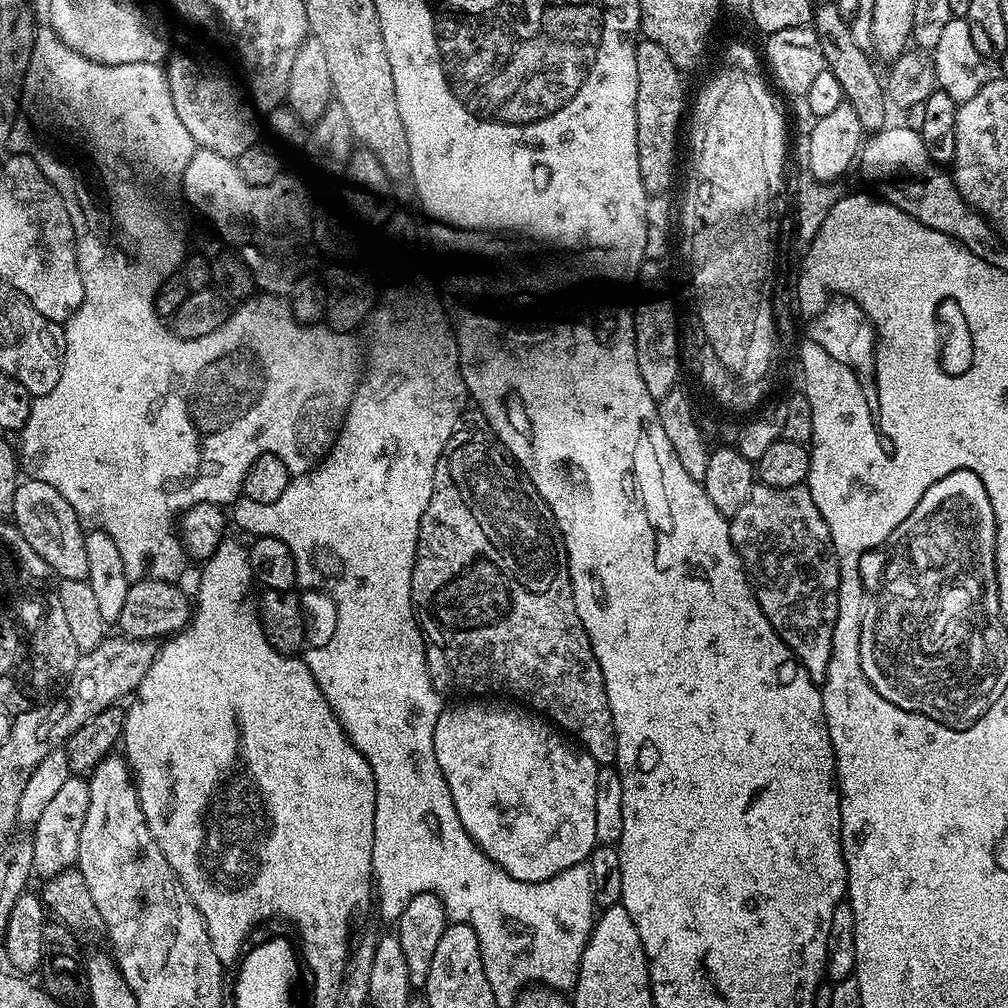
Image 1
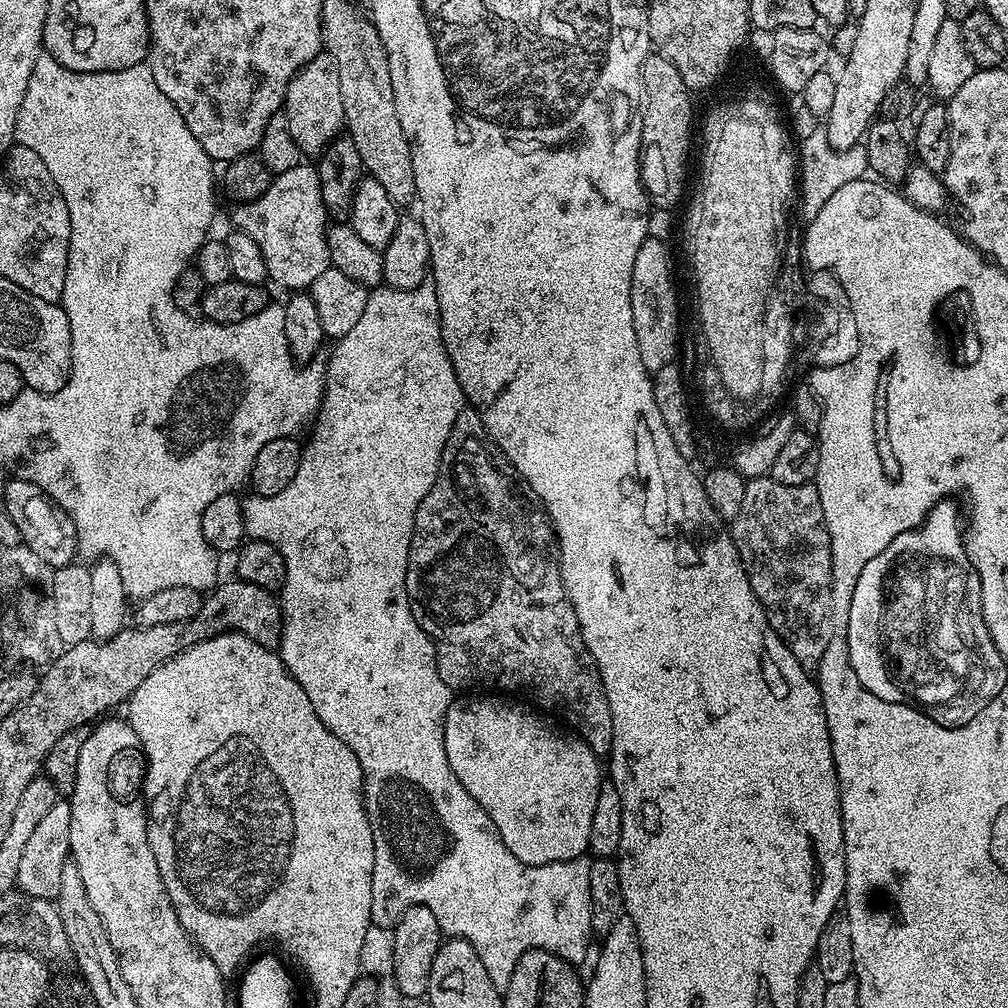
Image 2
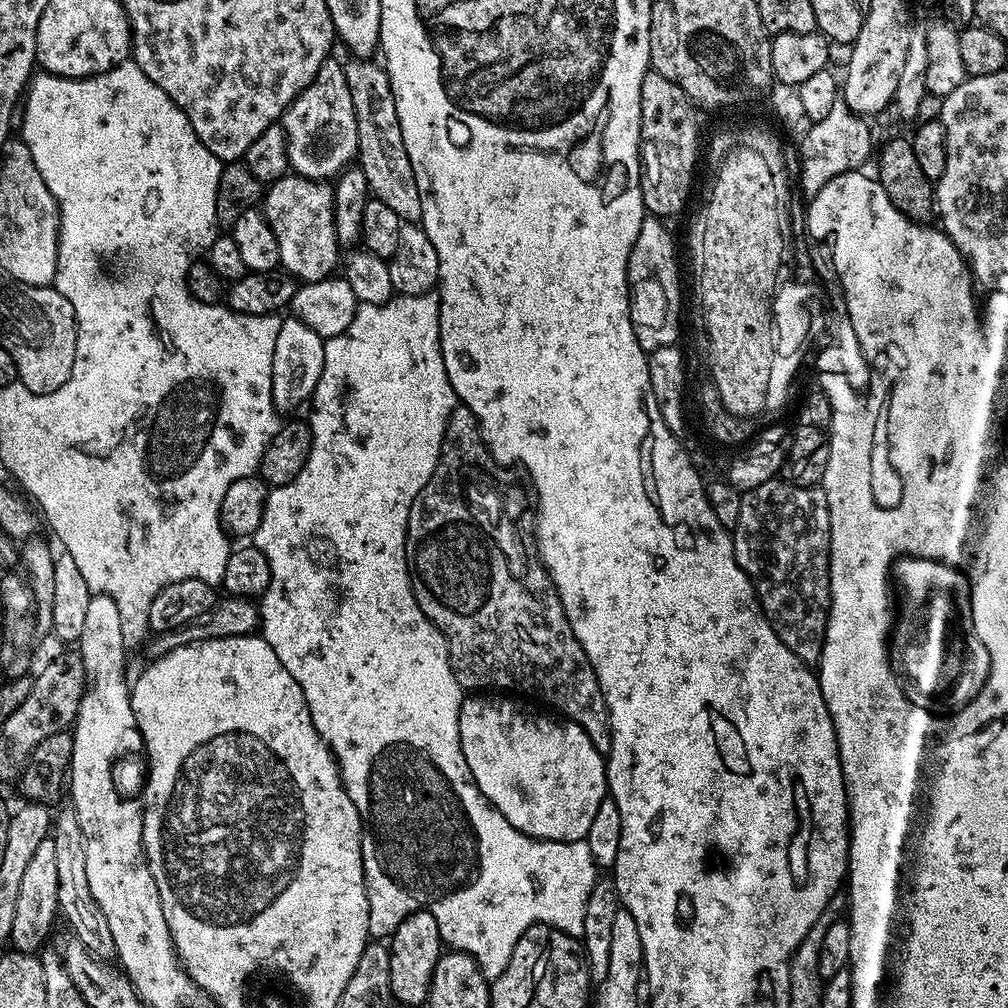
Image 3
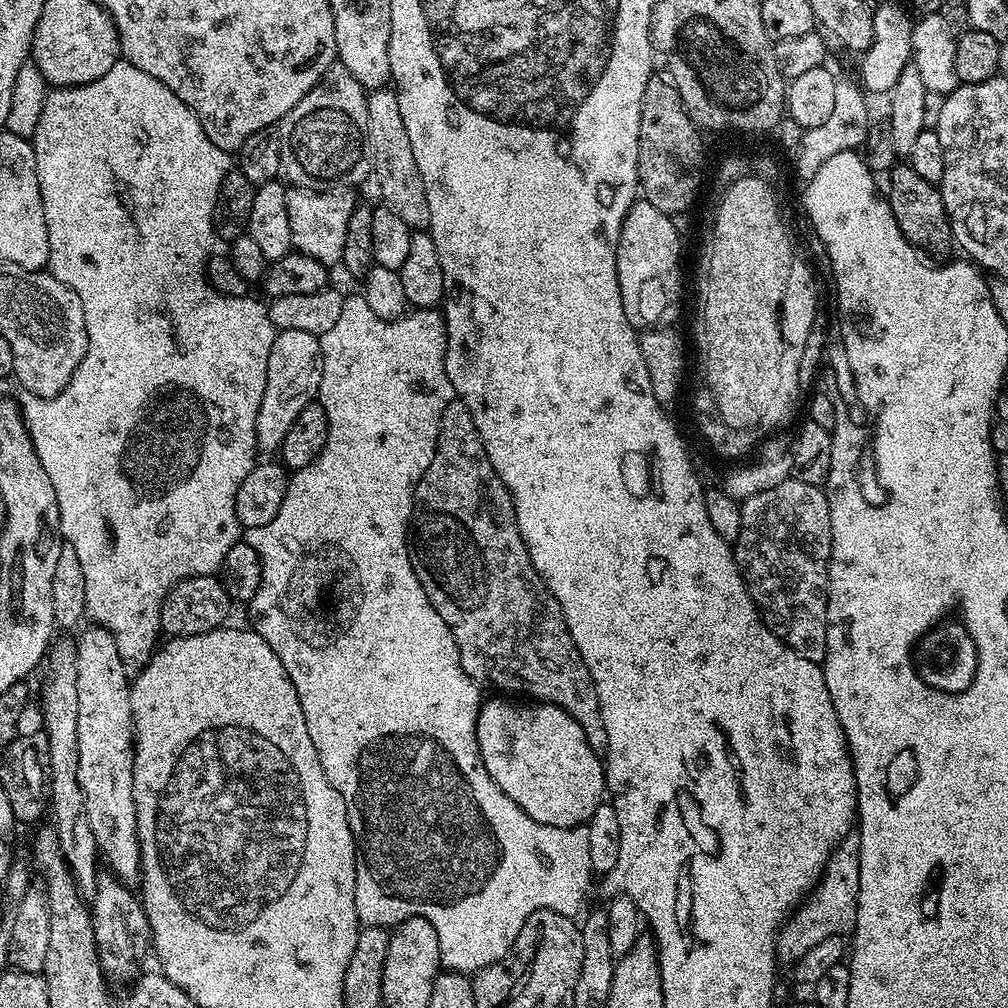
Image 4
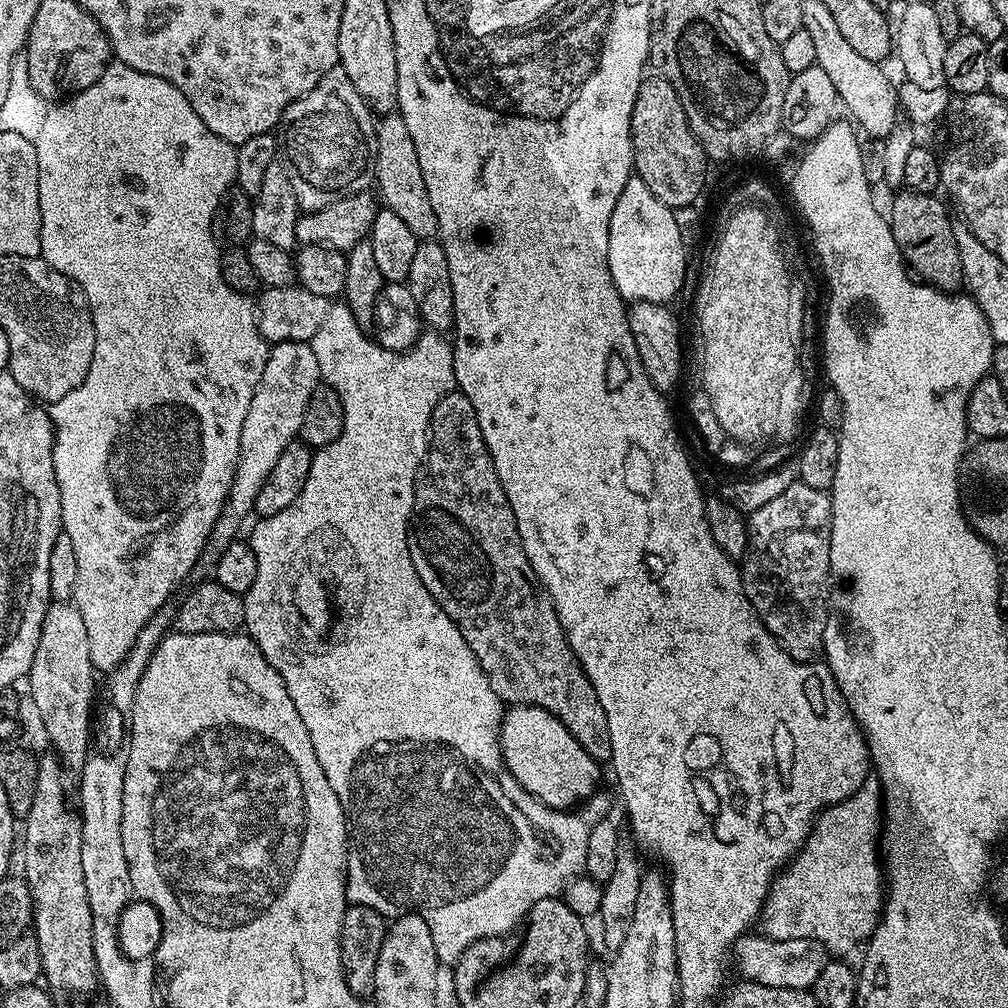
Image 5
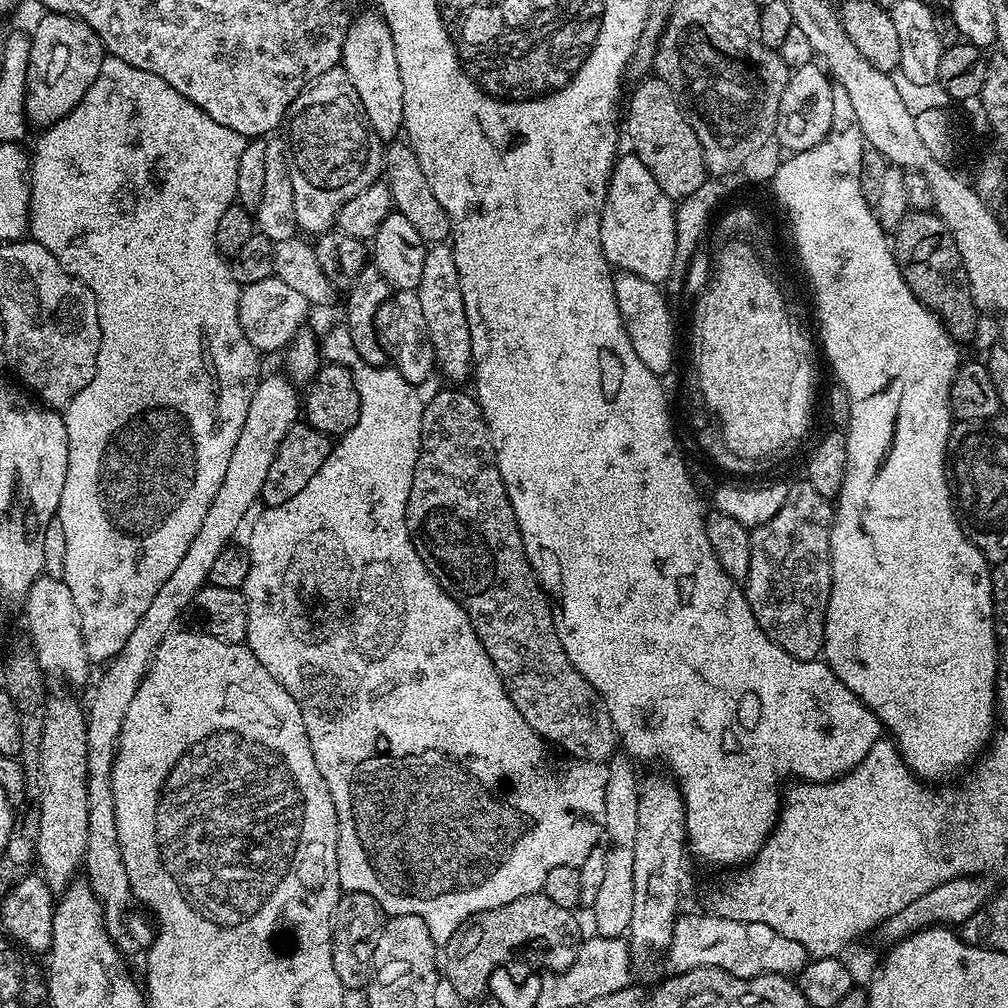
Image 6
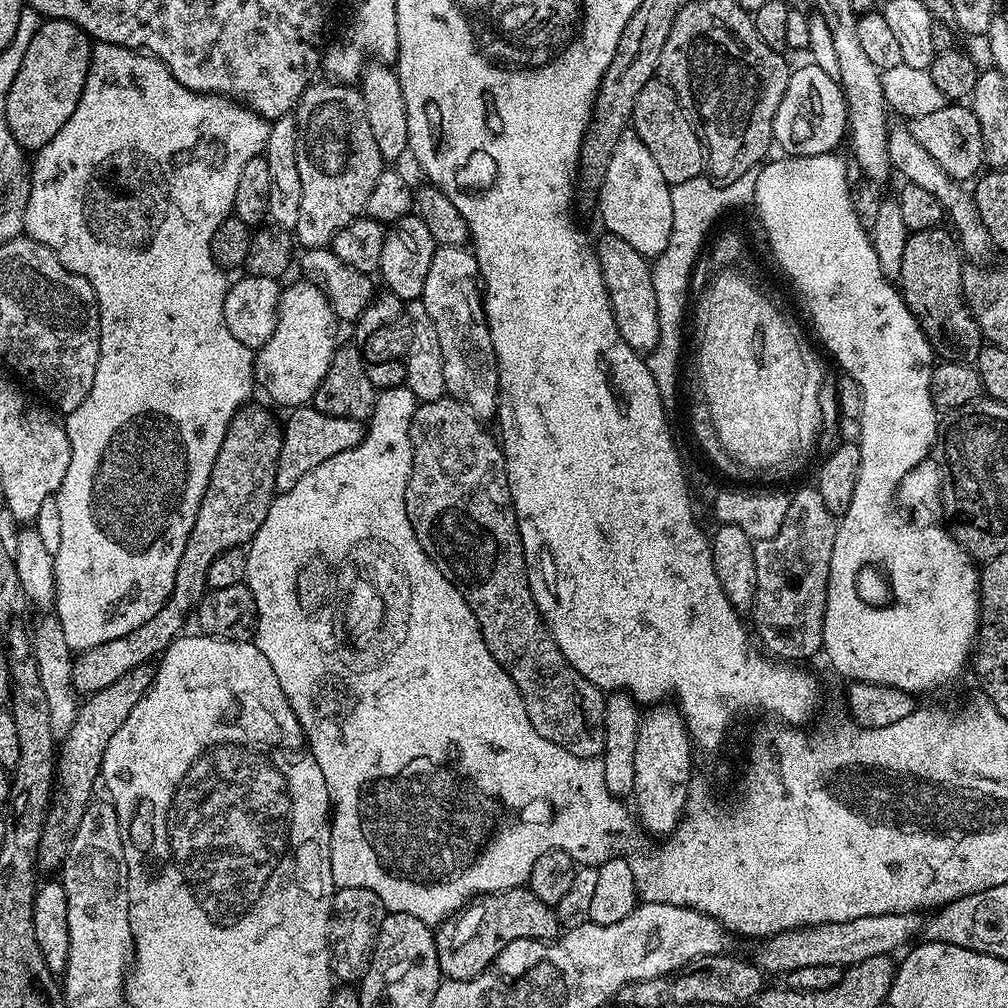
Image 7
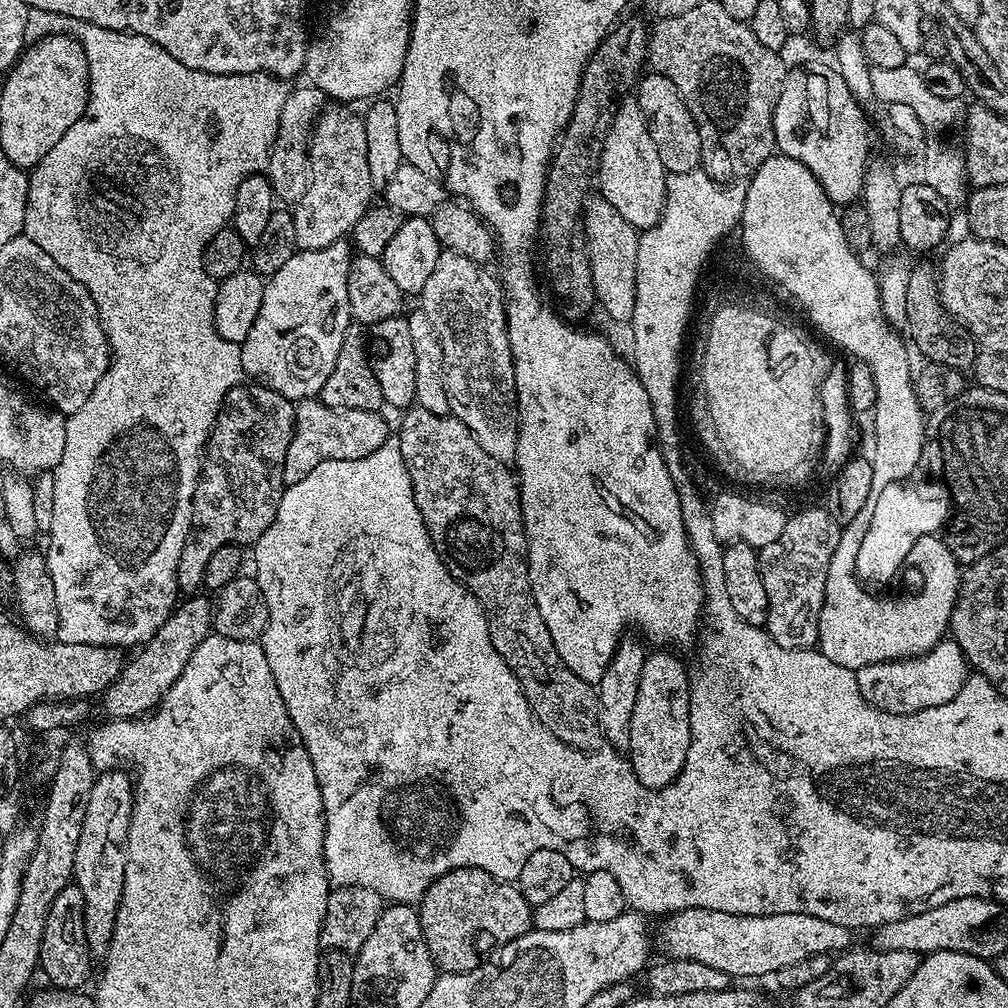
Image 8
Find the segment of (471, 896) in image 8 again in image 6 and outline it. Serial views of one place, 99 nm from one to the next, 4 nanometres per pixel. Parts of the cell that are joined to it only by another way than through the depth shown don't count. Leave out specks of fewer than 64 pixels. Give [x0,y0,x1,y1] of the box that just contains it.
[442,890,582,992]

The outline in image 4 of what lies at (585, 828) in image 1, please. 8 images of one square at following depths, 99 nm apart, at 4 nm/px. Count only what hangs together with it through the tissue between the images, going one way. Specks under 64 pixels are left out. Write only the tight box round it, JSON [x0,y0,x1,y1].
[476,698,606,828]

